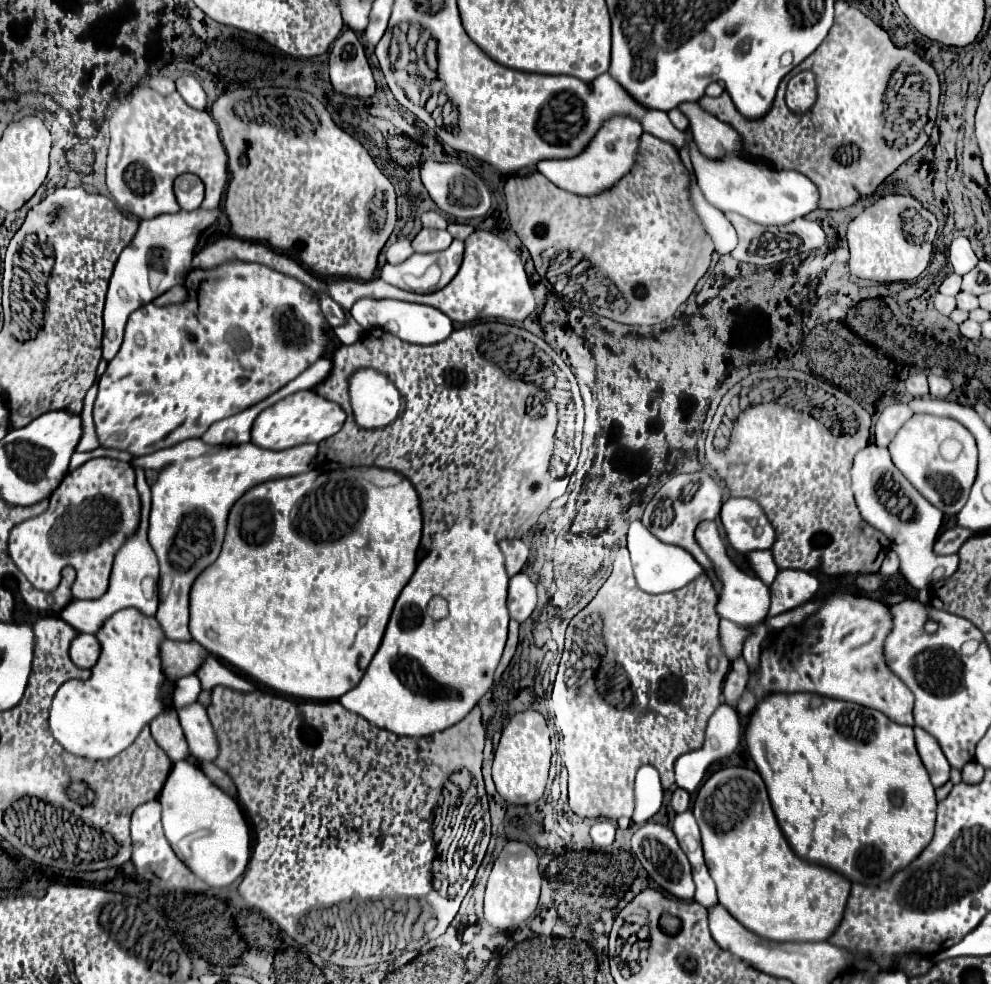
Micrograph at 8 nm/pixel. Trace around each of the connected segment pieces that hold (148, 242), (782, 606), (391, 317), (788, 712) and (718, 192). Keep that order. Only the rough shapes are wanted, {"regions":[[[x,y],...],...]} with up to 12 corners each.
{"regions":[[[213,210],[139,222],[105,302],[103,358],[129,314],[183,284]],[[779,570],[769,616],[809,602],[819,580],[805,570]],[[357,300],[351,316],[415,344],[451,336],[441,310],[399,300]],[[759,702],[697,800],[719,904],[825,942],[933,838],[913,728]],[[691,144],[709,204],[763,226],[819,208],[795,170],[739,156],[709,160]]]}

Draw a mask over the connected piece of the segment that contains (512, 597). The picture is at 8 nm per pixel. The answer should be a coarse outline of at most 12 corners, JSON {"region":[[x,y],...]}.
{"region":[[525,572],[509,580],[509,614],[525,622],[537,606],[537,588]]}

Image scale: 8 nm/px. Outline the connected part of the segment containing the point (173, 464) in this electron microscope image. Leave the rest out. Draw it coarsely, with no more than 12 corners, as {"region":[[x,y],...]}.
{"region":[[193,438],[133,458],[159,470],[149,544],[173,588],[157,610],[191,640],[189,592],[233,504],[311,470],[317,444],[273,452]]}

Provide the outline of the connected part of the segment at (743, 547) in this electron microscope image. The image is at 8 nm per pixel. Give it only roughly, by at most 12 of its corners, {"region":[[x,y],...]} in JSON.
{"region":[[729,498],[721,522],[739,552],[770,549],[775,541],[763,508]]}

